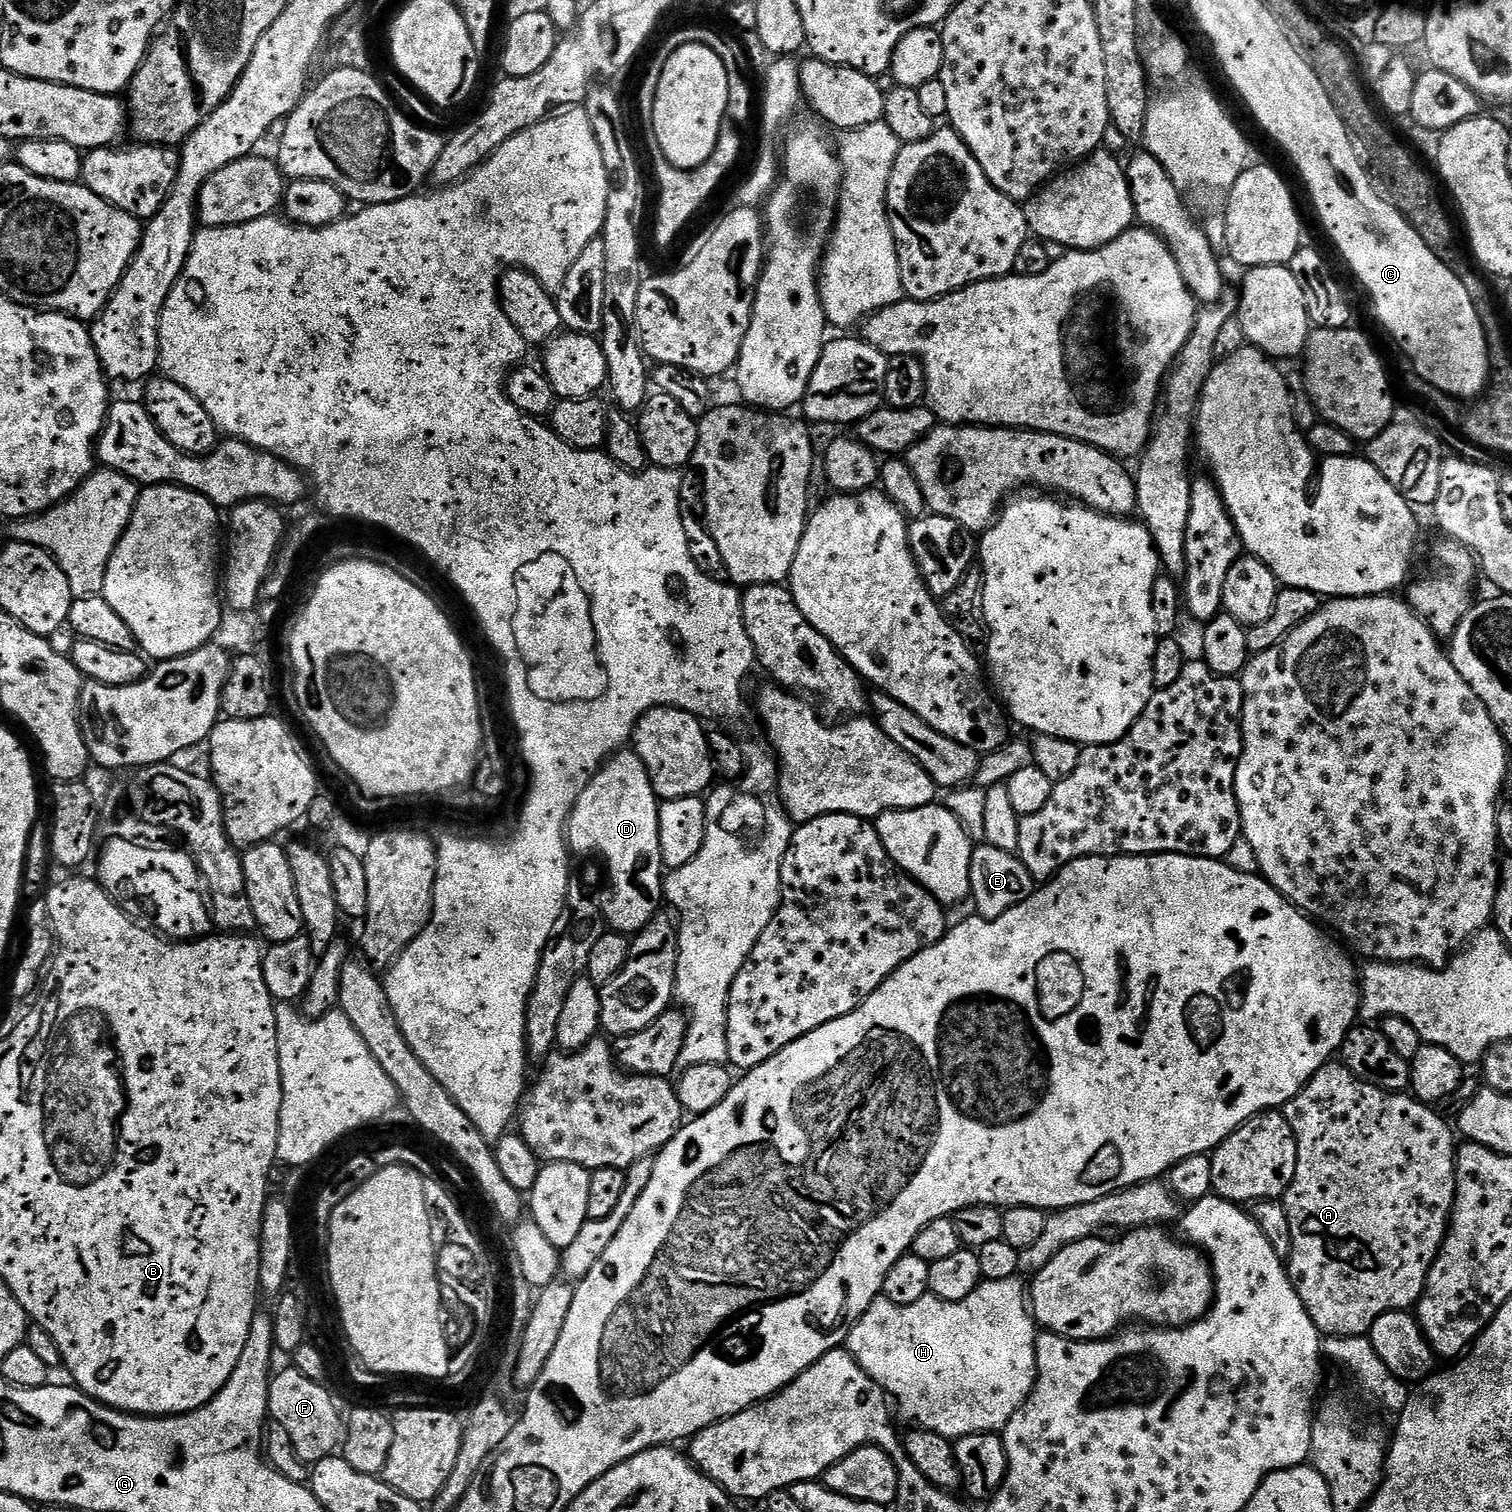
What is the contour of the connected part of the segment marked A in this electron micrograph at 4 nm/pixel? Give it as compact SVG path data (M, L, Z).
M1339 1062L1322 1065L1312 1075L1308 1085L1289 1104L1285 1104L1282 1111L1294 1130L1298 1146L1298 1166L1294 1170L1294 1182L1290 1182L1288 1191L1282 1197L1286 1218L1290 1218L1292 1238L1292 1258L1286 1264L1288 1276L1298 1298L1302 1298L1302 1306L1306 1306L1314 1326L1321 1334L1325 1337L1367 1337L1374 1322L1382 1314L1415 1309L1424 1294L1426 1278L1430 1274L1432 1263L1440 1255L1440 1248L1444 1245L1444 1237L1448 1231L1448 1222L1452 1219L1452 1207L1456 1201L1458 1140L1454 1135L1453 1125L1443 1118L1435 1107L1424 1104L1411 1094L1378 1090L1378 1086L1370 1086L1370 1082L1354 1078L1354 1074L1350 1074L1350 1070L1346 1070L1346 1066Z

